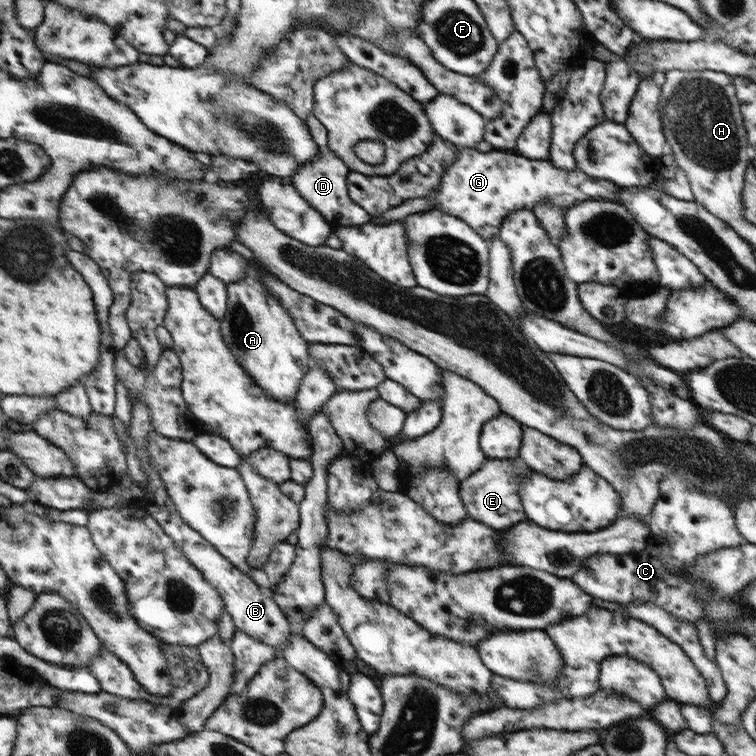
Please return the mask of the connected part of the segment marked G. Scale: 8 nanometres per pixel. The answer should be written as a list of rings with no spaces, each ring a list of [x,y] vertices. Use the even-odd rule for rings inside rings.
[[[461,147],[459,148],[456,161],[450,167],[446,168],[439,188],[434,192],[435,200],[433,200],[433,208],[460,217],[490,242],[494,236],[499,234],[503,221],[506,220],[509,214],[515,212],[515,210],[527,208],[533,211],[535,206],[539,206],[543,202],[549,202],[564,210],[571,208],[575,203],[584,202],[585,200],[594,199],[618,202],[617,194],[620,192],[621,187],[616,186],[616,183],[604,179],[592,178],[592,175],[587,175],[578,168],[573,171],[567,171],[552,166],[552,163],[546,159],[531,160],[519,156],[515,152],[492,150],[484,153],[478,151],[475,147]]]

